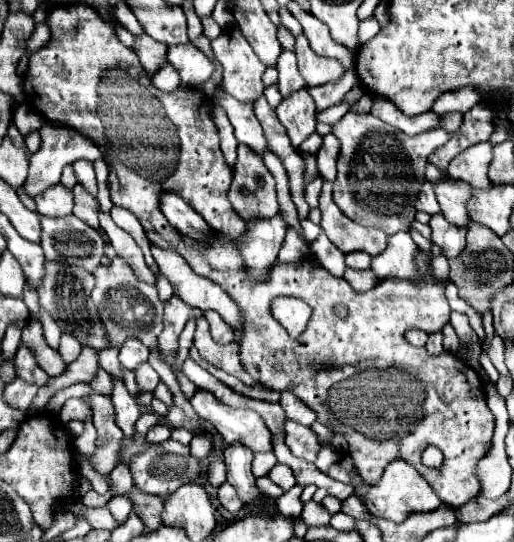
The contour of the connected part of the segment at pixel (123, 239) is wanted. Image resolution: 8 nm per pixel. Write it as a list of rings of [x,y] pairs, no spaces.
[[[99,211],[99,227],[107,233],[107,237],[109,237],[113,249],[117,251],[117,255],[123,257],[123,259],[133,267],[133,271],[139,275],[139,279],[143,279],[143,281],[155,285],[155,275],[153,275],[153,271],[147,267],[147,263],[145,263],[145,259],[143,259],[143,253],[141,253],[139,245],[135,243],[135,239],[133,239],[125,229],[117,227],[117,225],[113,223],[111,215],[107,215],[107,213],[103,213],[103,211]]]

